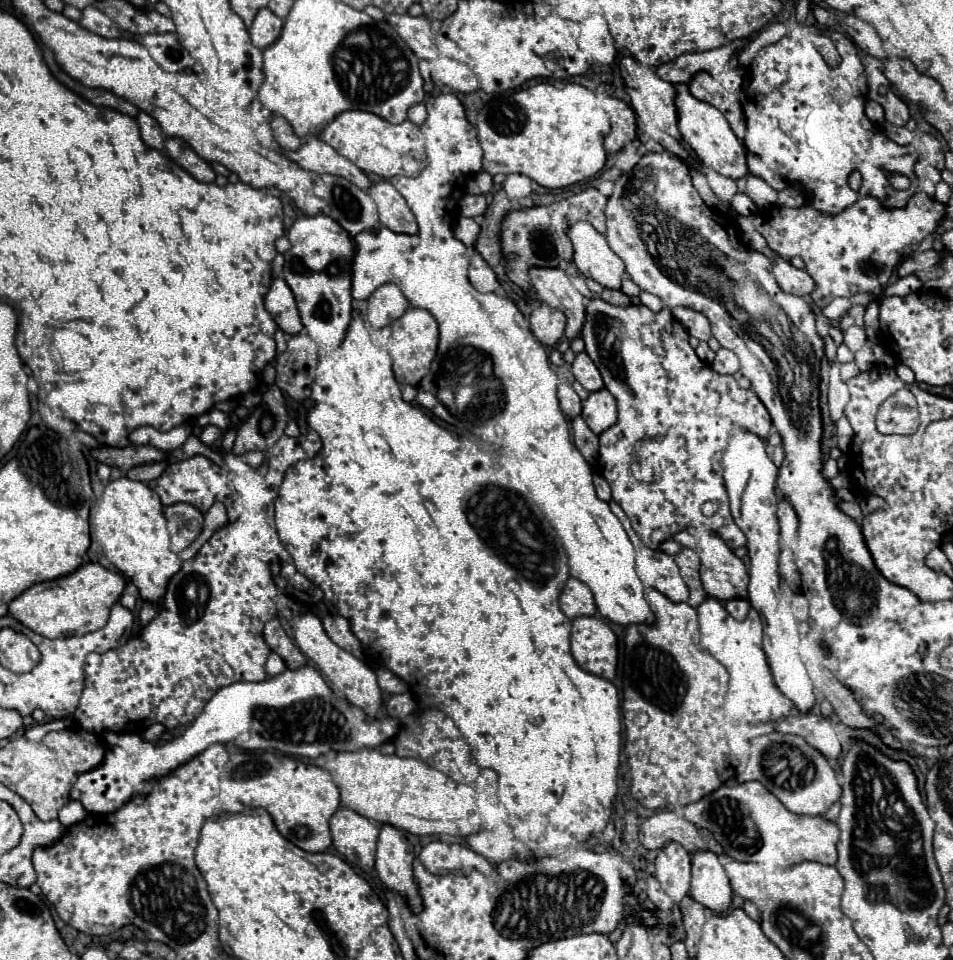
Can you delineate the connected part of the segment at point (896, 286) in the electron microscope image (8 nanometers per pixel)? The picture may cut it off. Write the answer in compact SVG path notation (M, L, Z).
M904 276L904 278L900 278L898 282L894 282L894 284L886 286L882 296L908 296L908 294L912 294L912 292L920 290L920 288L922 288L922 282L920 282L918 278Z

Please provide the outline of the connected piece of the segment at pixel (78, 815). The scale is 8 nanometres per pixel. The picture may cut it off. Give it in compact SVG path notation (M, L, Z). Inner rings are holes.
M72 800L72 802L68 802L68 804L60 810L58 820L68 828L68 826L72 826L72 824L76 824L76 822L84 820L84 816L86 816L86 814L88 814L88 812L84 810L84 806L82 806L80 802Z

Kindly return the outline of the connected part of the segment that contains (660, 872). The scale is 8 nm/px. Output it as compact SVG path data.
M670 842L656 856L656 880L662 890L678 904L690 888L690 854L682 844Z

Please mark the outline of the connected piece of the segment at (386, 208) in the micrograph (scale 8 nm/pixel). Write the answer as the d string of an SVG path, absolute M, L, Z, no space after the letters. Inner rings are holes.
M388 180L374 182L368 188L368 194L374 198L374 202L378 206L380 224L388 226L394 232L404 232L404 234L418 232L418 224L414 220L412 210L408 208L402 194Z

